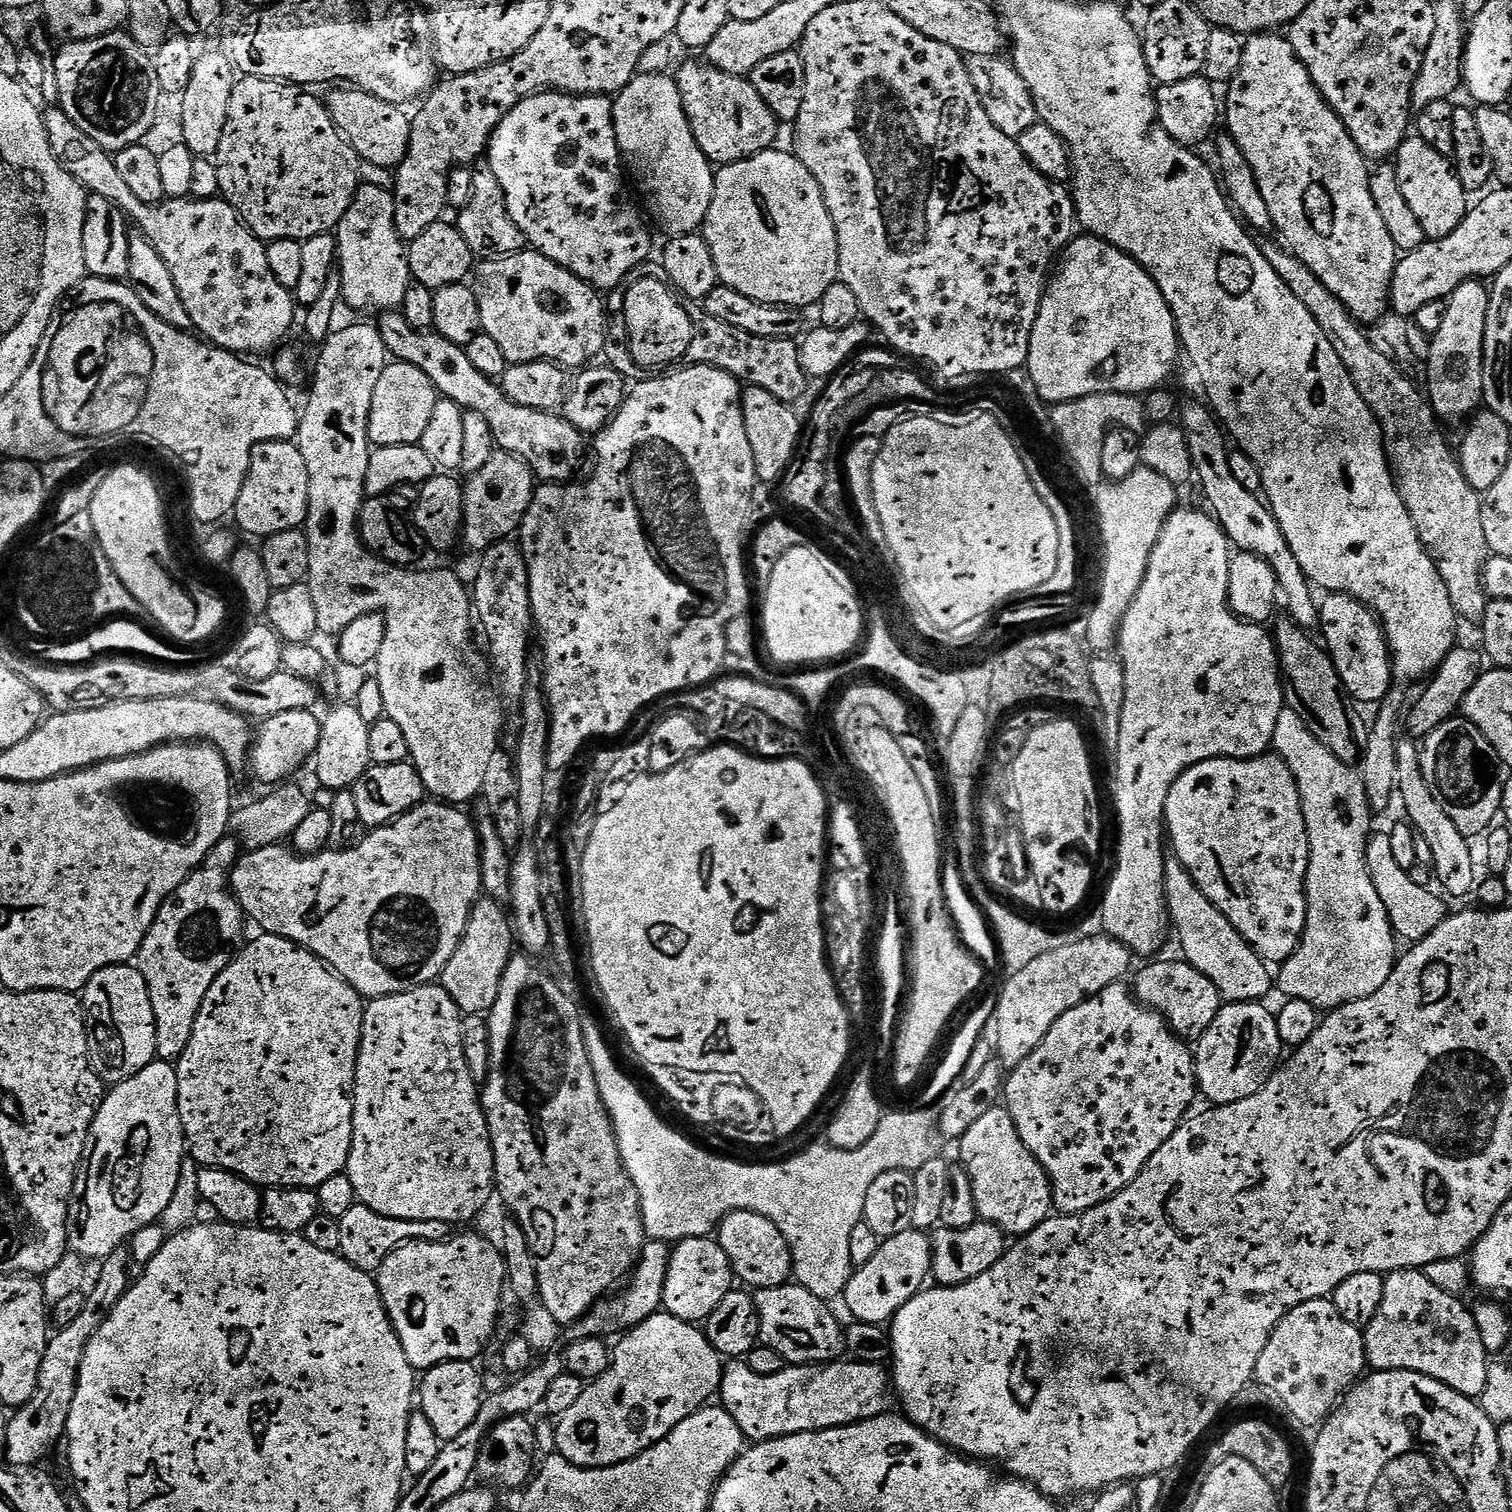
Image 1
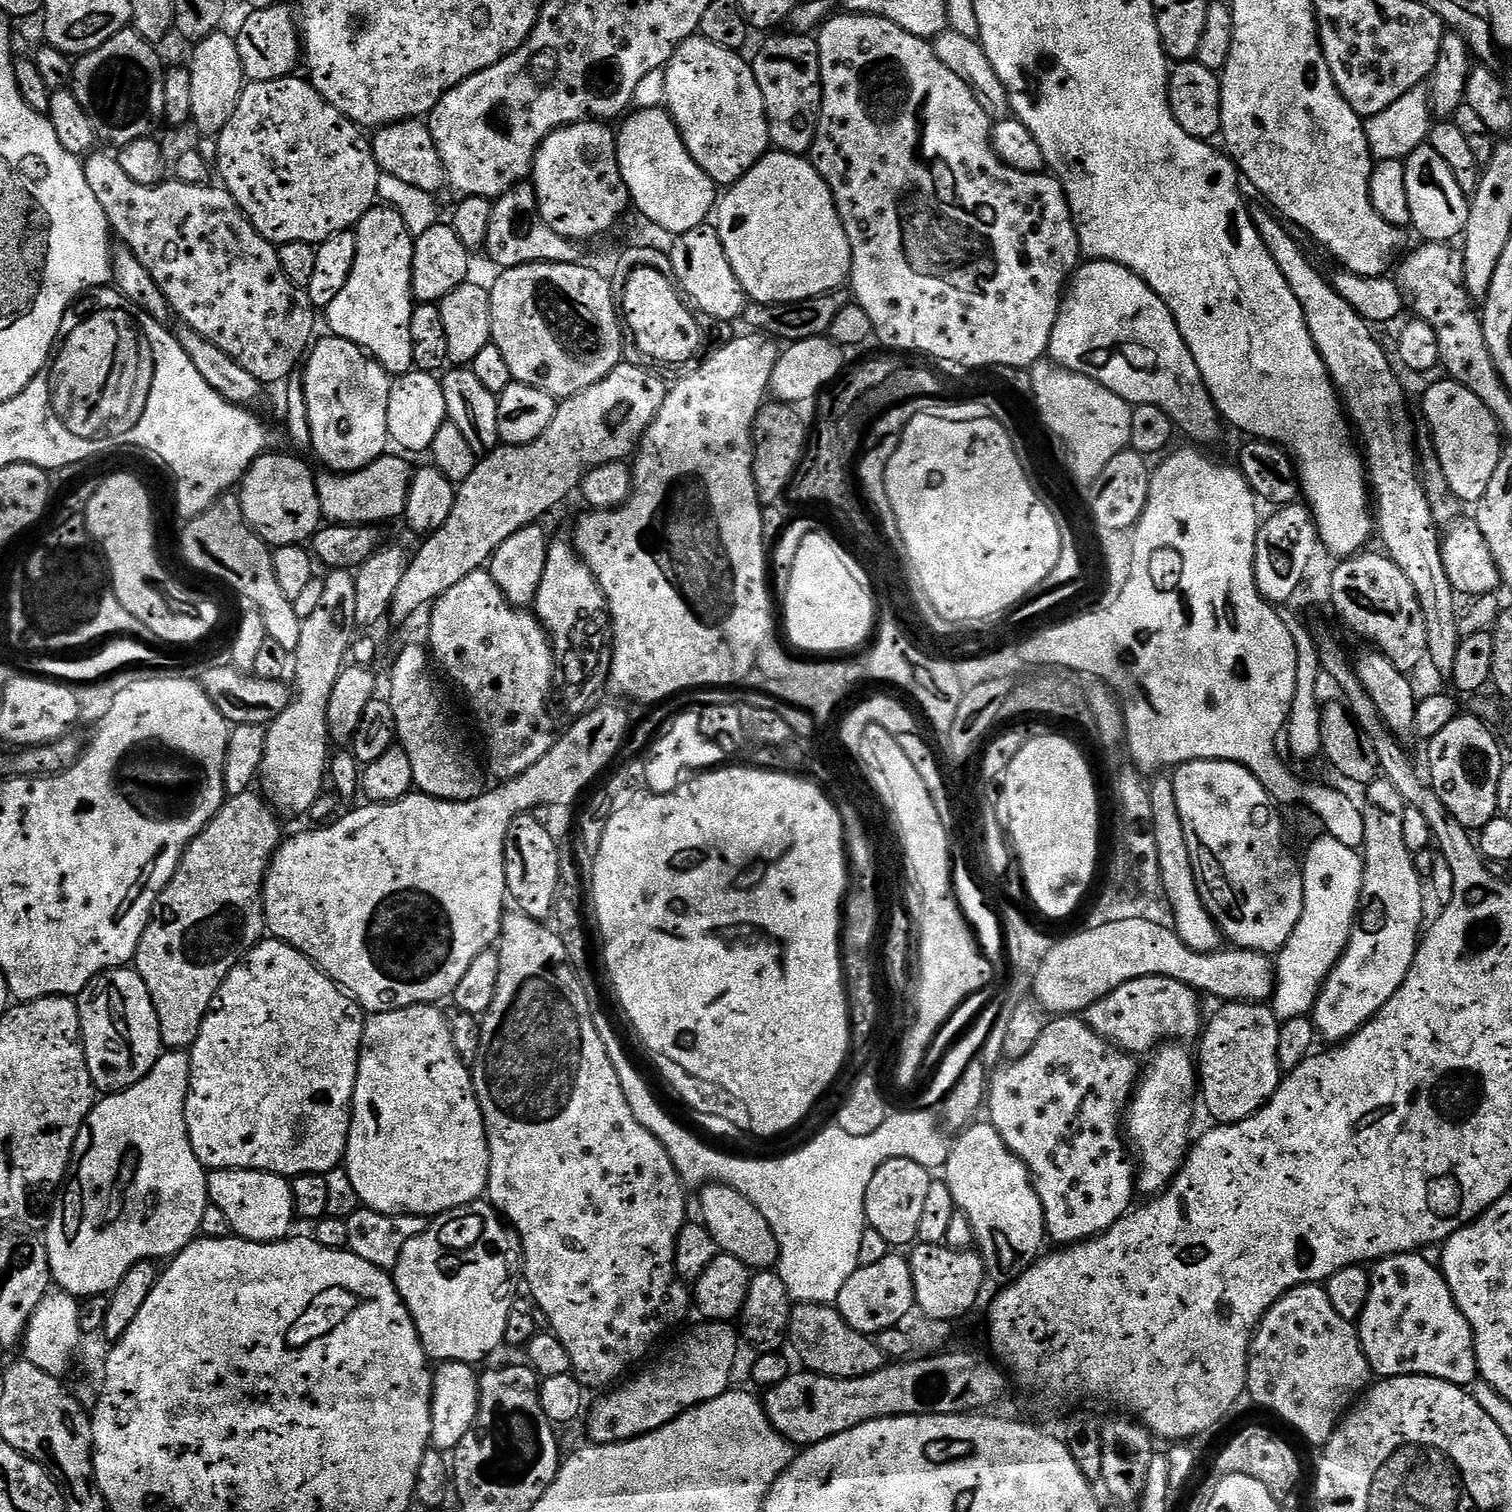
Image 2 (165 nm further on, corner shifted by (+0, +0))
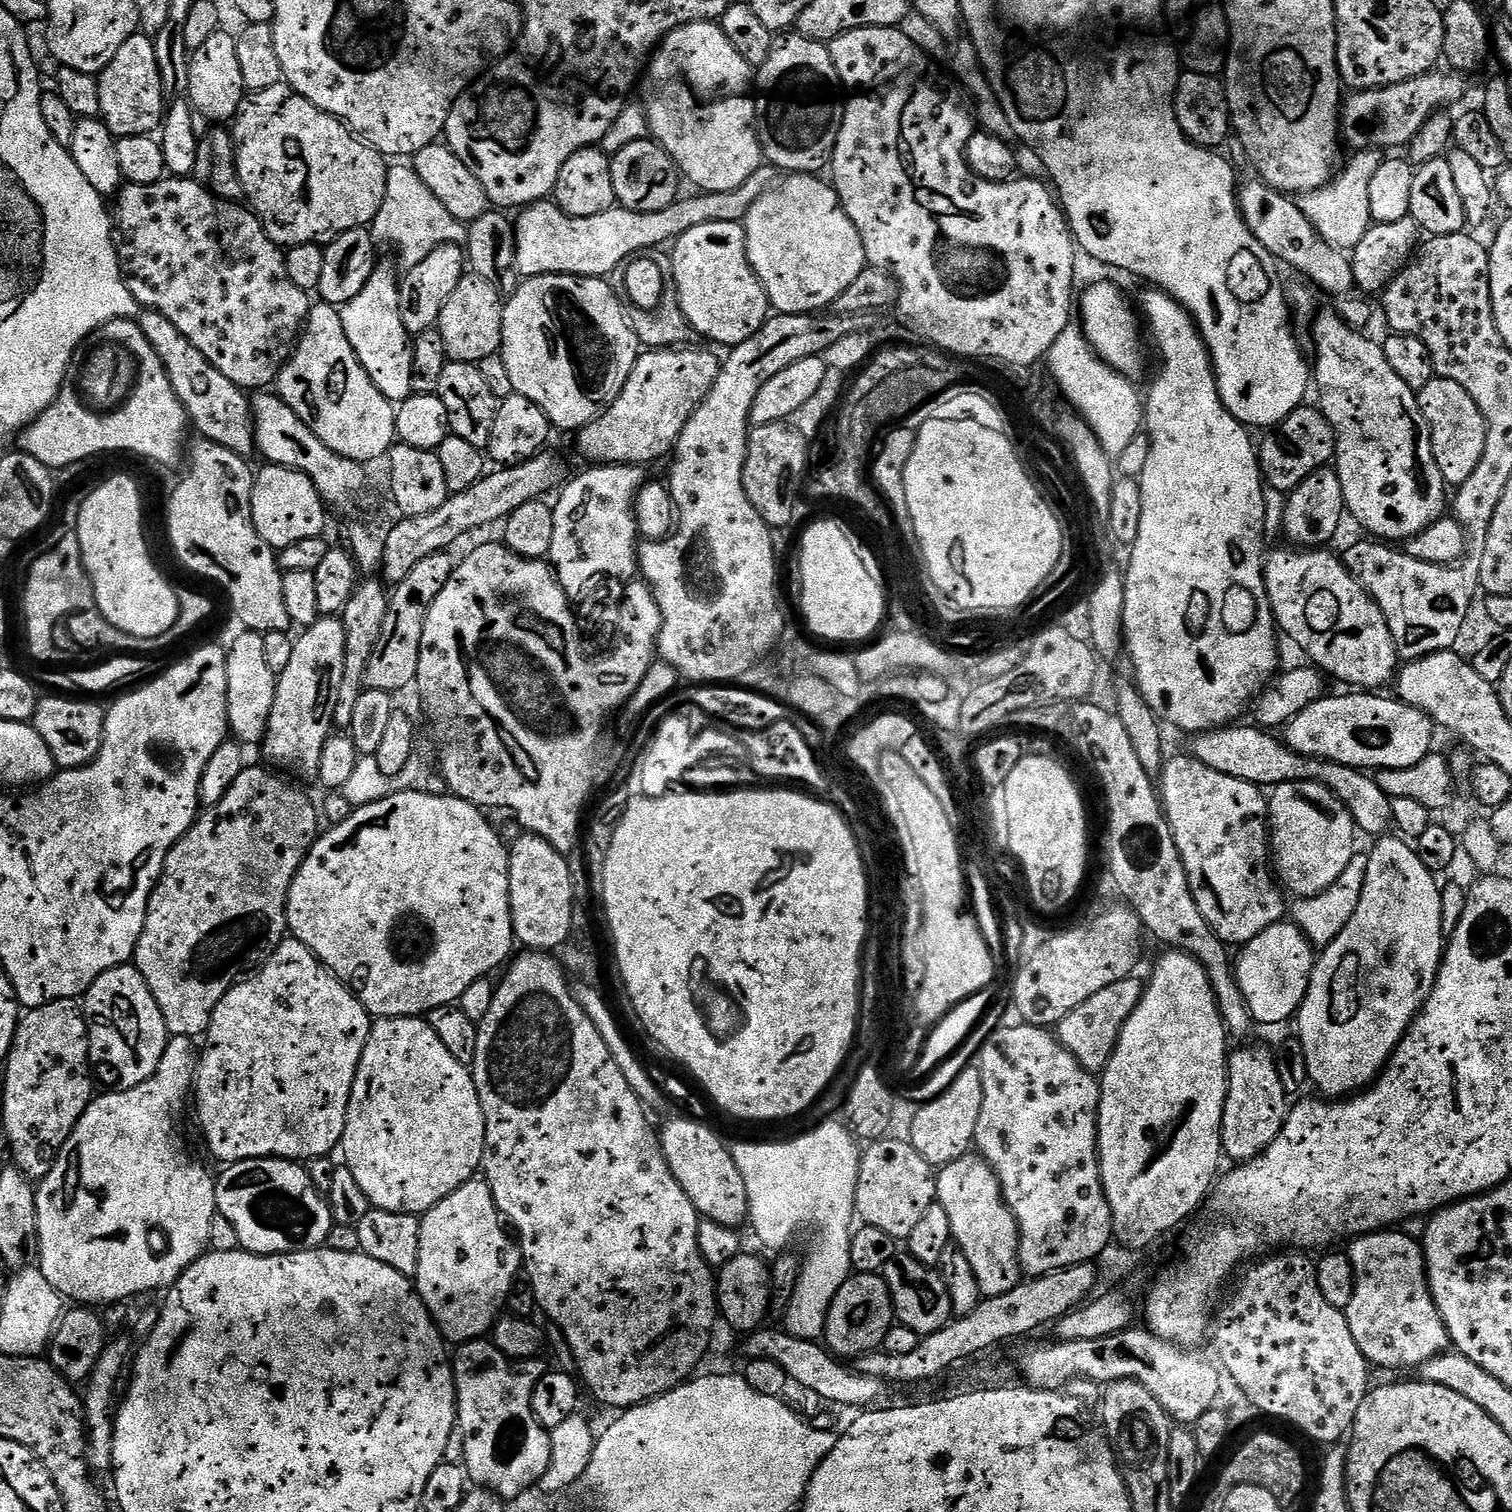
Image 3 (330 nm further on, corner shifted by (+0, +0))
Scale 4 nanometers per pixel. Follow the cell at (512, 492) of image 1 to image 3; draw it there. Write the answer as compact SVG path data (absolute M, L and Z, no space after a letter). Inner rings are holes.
M682 347L662 352L645 351L641 355L616 403L596 423L579 433L580 448L586 455L605 460L608 466L648 466L651 460L660 460L675 449L684 427L712 392L722 369L721 357L716 357L714 353L695 352L692 348Z

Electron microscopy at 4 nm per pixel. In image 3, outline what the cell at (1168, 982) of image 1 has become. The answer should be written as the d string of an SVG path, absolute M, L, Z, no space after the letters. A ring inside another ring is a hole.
M1136 978L1114 982L1106 986L1106 990L1098 990L1094 998L1082 1002L1082 1006L1066 1014L1066 1018L1062 1018L1062 1022L1055 1025L1054 1035L1059 1044L1072 1054L1086 1071L1093 1074L1103 1073L1112 1053L1116 1051L1122 1026L1130 1018L1130 1014L1134 1014L1143 993L1144 984L1136 981Z

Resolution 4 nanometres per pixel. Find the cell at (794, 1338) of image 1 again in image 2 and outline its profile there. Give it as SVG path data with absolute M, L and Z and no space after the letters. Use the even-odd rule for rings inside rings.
M797 1303L789 1316L787 1343L800 1355L805 1369L820 1376L862 1378L882 1370L886 1358L878 1350L875 1339L854 1330L835 1307L826 1304Z

